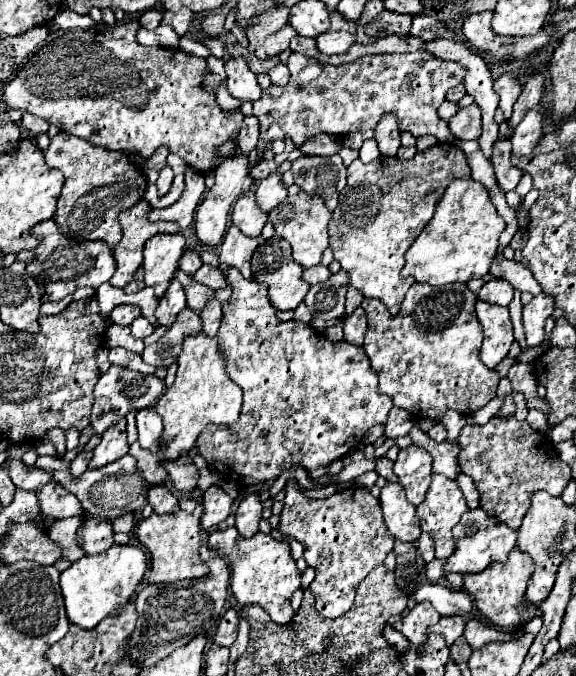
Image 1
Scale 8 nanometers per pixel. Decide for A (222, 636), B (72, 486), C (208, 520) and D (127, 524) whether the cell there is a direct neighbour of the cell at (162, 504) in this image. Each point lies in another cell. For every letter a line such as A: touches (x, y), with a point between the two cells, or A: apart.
A: apart
B: touches (146, 493)
C: apart
D: apart

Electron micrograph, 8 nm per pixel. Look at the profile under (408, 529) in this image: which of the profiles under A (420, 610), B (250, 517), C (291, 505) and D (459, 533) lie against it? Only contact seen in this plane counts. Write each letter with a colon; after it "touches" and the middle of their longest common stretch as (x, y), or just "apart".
A: apart
B: apart
C: touches (383, 520)
D: apart

